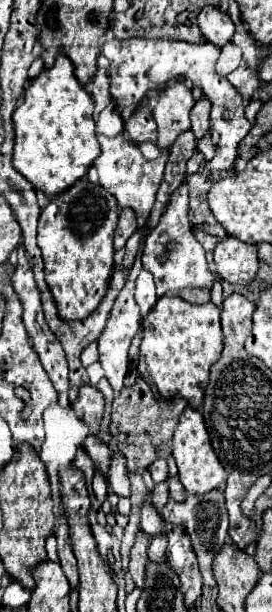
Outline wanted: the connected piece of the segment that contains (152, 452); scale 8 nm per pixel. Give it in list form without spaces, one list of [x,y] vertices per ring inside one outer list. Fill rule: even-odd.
[[[137,377],[133,387],[123,387],[117,393],[115,403],[125,413],[113,413],[111,411],[109,433],[119,443],[119,449],[127,459],[127,469],[141,473],[155,459],[167,459],[171,455],[171,437],[173,437],[173,431],[177,427],[177,419],[179,419],[181,411],[187,407],[187,401],[185,399],[157,401],[153,397],[151,387],[147,385],[147,381]]]

